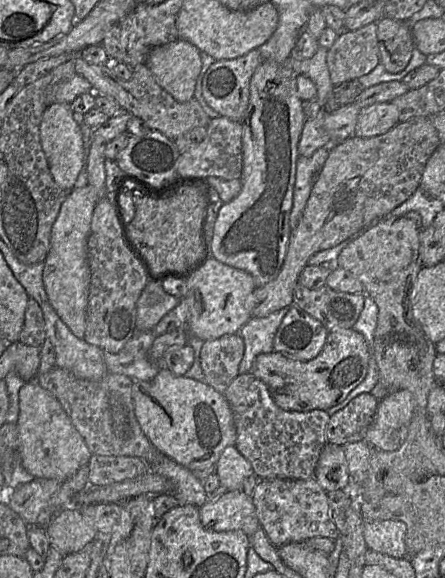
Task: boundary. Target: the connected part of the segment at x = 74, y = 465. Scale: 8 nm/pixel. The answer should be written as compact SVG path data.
M35 381L19 390L19 415L16 421L18 447L24 469L35 478L55 479L61 483L87 465L92 453L73 426L59 401Z

